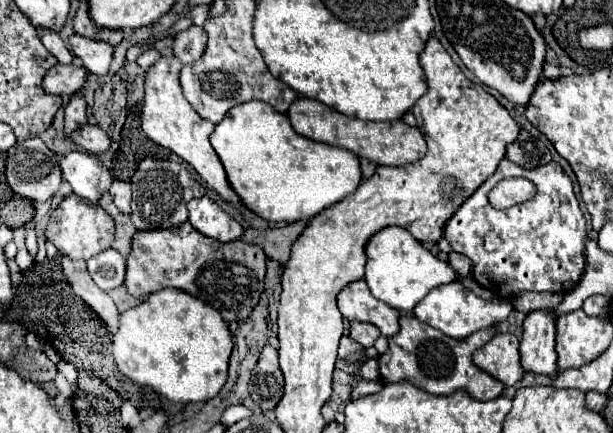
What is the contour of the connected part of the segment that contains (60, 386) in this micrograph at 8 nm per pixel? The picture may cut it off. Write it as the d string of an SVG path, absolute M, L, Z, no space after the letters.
M59 367L56 368L58 373L55 378L55 385L59 391L59 396L57 396L57 406L63 406L63 404L71 402L71 386L68 384L62 373L60 373Z

